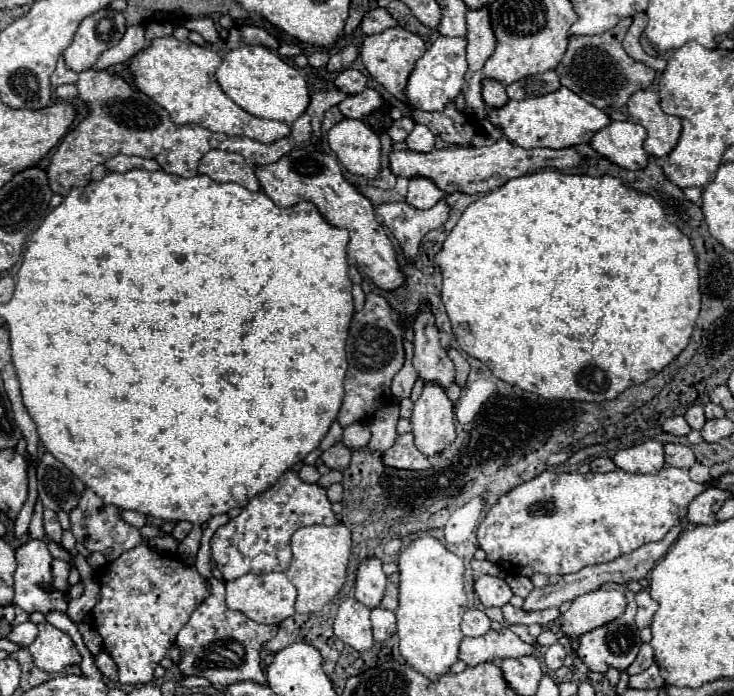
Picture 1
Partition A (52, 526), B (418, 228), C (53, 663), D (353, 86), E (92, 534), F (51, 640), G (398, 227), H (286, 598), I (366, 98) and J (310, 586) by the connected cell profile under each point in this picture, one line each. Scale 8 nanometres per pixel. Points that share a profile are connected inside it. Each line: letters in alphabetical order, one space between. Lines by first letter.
A
B G
C F
D
E
H
I
J

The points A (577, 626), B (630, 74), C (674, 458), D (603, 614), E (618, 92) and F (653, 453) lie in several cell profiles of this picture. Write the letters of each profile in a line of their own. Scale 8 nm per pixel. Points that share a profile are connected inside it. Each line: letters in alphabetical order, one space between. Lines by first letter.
A D
B E
C
F

